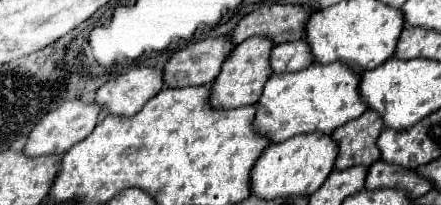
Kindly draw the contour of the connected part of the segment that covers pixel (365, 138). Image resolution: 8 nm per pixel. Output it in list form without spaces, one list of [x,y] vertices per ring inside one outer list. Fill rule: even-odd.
[[[367,109],[359,119],[353,119],[333,131],[333,139],[339,143],[339,157],[335,169],[347,169],[353,165],[373,165],[381,159],[377,137],[383,131],[383,117],[373,109]]]

